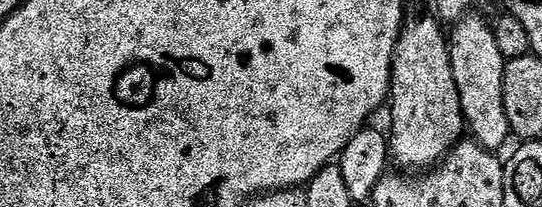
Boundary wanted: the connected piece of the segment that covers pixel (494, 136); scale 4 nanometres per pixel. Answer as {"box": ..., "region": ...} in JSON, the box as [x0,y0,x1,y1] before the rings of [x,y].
{"box":[448,16,511,151],"region":[[[462,16],[454,24],[458,25],[454,27],[453,33],[451,29],[451,36],[448,38],[451,71],[455,71],[455,87],[459,87],[461,110],[465,116],[465,124],[472,140],[479,142],[485,149],[501,151],[501,148],[505,145],[505,140],[511,137],[509,120],[505,114],[505,104],[503,103],[503,83],[505,82],[507,58],[501,52],[494,30],[490,26],[488,29],[479,18],[473,16]]]}

